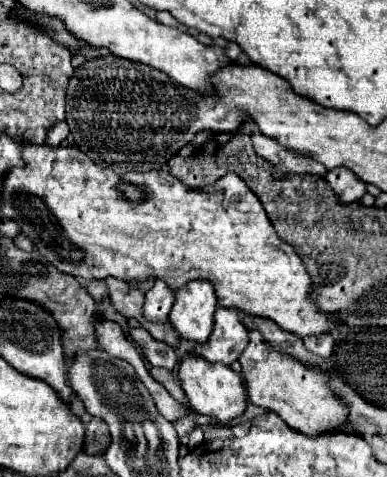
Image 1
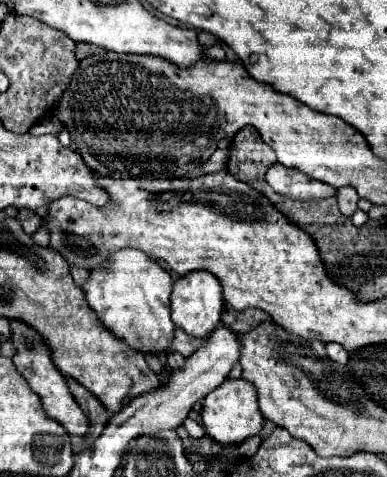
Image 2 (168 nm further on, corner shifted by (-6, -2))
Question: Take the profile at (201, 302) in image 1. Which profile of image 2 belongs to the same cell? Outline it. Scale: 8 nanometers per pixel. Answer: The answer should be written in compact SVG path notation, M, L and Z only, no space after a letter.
M190 272L188 276L174 282L174 292L170 302L172 302L172 322L190 336L206 338L220 324L224 298L220 282L210 272Z

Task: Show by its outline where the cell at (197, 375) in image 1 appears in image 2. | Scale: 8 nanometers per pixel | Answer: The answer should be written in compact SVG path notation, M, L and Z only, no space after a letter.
M226 378L224 384L220 384L220 388L214 388L202 400L202 424L210 438L224 444L240 444L244 438L258 434L264 424L264 418L258 410L258 398L254 386L244 378L238 380Z

